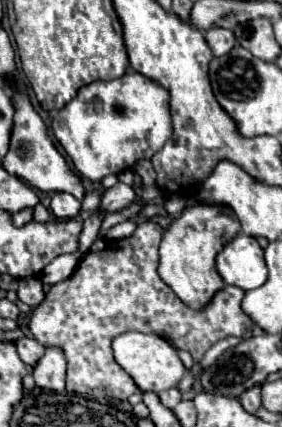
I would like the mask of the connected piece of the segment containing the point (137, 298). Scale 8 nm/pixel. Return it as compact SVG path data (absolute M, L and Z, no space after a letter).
M138 222L132 236L122 240L110 240L110 238L98 238L90 250L82 256L82 260L76 266L76 272L54 284L42 304L32 310L28 330L44 348L60 348L68 362L68 378L66 378L66 392L76 396L88 396L94 400L112 398L112 400L128 400L138 386L136 382L116 364L112 354L112 338L130 330L146 332L160 336L164 340L170 340L180 350L188 350L194 358L194 362L200 362L204 352L214 346L218 340L228 336L244 336L254 322L242 312L242 288L238 286L224 286L218 290L212 300L200 308L194 310L186 306L172 290L170 286L158 276L158 244L162 240L162 228L156 222Z

